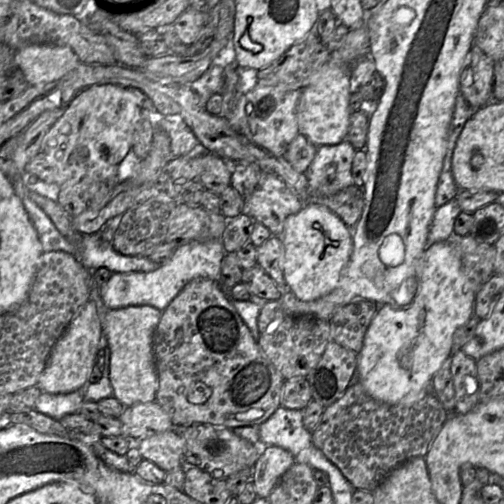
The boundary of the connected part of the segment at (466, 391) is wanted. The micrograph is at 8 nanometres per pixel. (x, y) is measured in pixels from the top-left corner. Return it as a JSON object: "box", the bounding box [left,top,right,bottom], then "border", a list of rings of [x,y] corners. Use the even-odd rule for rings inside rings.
{"box":[450,350,480,413],"border":[[[459,350],[451,355],[450,370],[455,390],[453,412],[467,413],[480,402],[480,379],[476,360]]]}

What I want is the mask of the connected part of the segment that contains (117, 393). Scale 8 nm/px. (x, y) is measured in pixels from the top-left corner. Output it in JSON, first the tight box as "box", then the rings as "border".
{"box":[90,289,162,407],"border":[[[92,289],[90,300],[96,305],[103,334],[111,351],[110,381],[113,396],[125,407],[155,401],[158,376],[154,358],[154,332],[162,311],[150,305],[108,309],[103,303],[100,289]]]}

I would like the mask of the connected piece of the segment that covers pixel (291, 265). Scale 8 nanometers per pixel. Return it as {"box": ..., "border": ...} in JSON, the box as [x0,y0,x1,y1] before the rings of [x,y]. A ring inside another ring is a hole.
{"box":[279,203,352,301],"border":[[[304,203],[302,209],[289,215],[279,236],[283,246],[282,270],[287,287],[301,301],[313,301],[333,291],[347,267],[352,249],[352,231],[326,206],[318,203]]]}

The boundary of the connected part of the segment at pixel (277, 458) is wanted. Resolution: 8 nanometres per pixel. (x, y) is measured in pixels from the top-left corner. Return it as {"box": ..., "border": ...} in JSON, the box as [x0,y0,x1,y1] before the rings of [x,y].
{"box":[252,446,295,499],"border":[[[262,446],[252,470],[255,492],[267,499],[282,475],[295,463],[292,454],[278,446]]]}

